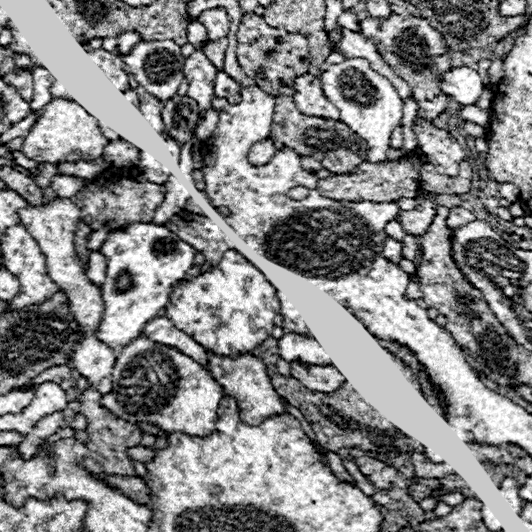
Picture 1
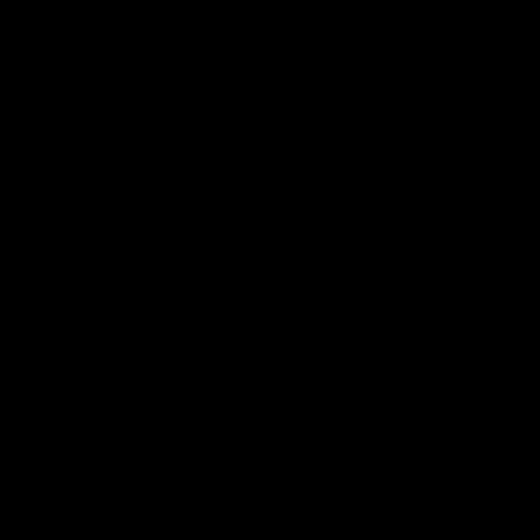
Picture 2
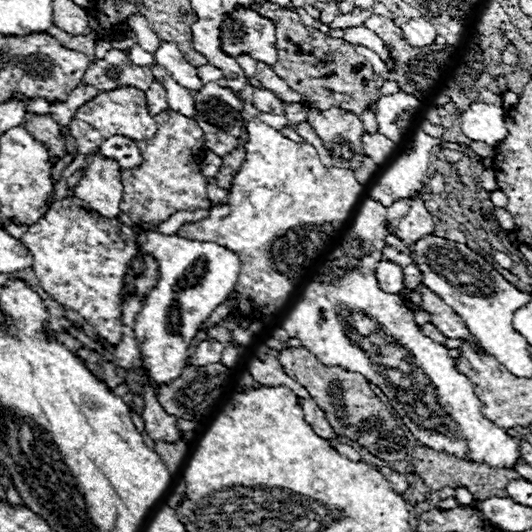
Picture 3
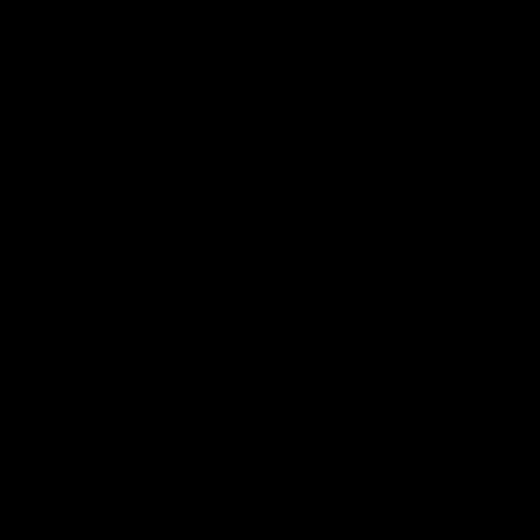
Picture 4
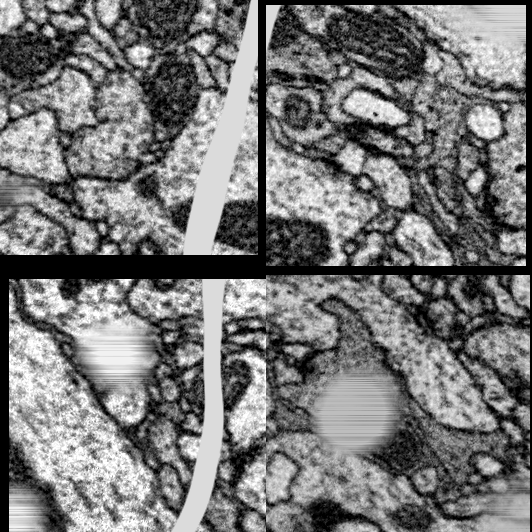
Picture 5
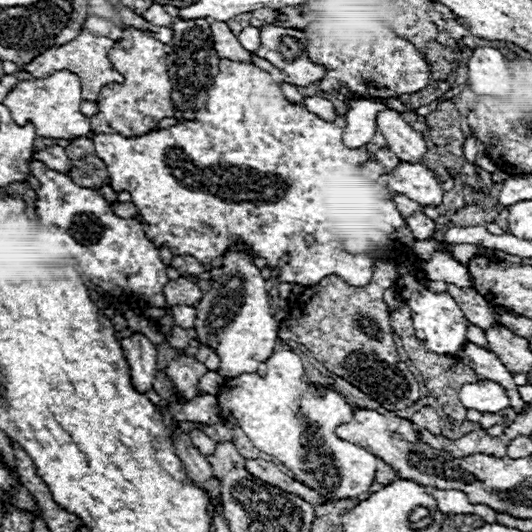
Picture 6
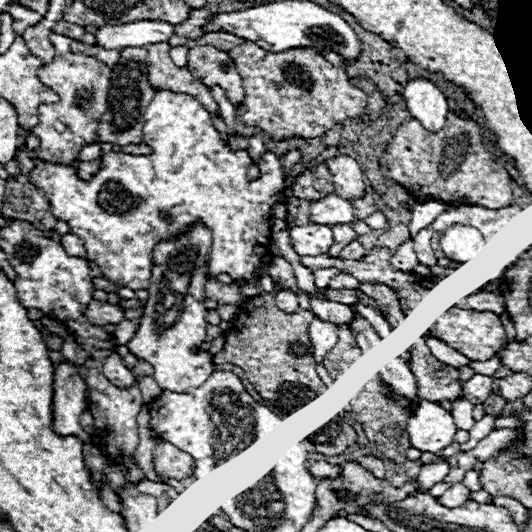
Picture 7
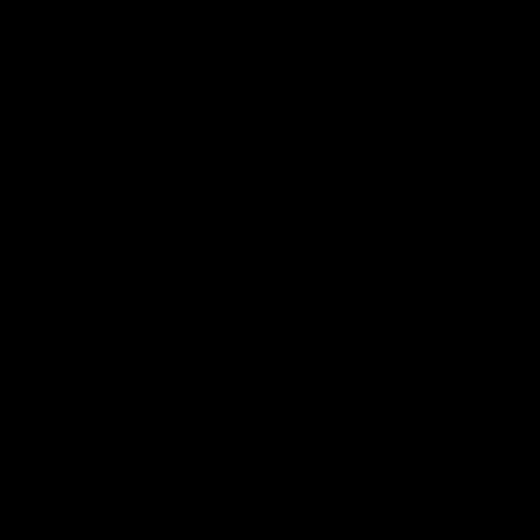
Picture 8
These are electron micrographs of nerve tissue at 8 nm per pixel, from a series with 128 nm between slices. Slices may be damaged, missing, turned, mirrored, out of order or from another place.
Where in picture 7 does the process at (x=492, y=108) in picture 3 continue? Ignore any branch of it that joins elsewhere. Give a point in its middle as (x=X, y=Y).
(x=428, y=106)

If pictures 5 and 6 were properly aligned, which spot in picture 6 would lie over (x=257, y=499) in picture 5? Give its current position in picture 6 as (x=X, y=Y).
(x=245, y=436)

